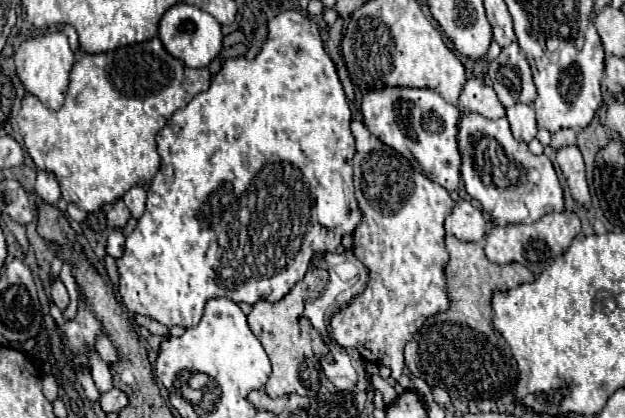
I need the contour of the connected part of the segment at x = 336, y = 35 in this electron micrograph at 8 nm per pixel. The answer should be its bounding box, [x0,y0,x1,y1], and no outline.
[329,17,355,101]

